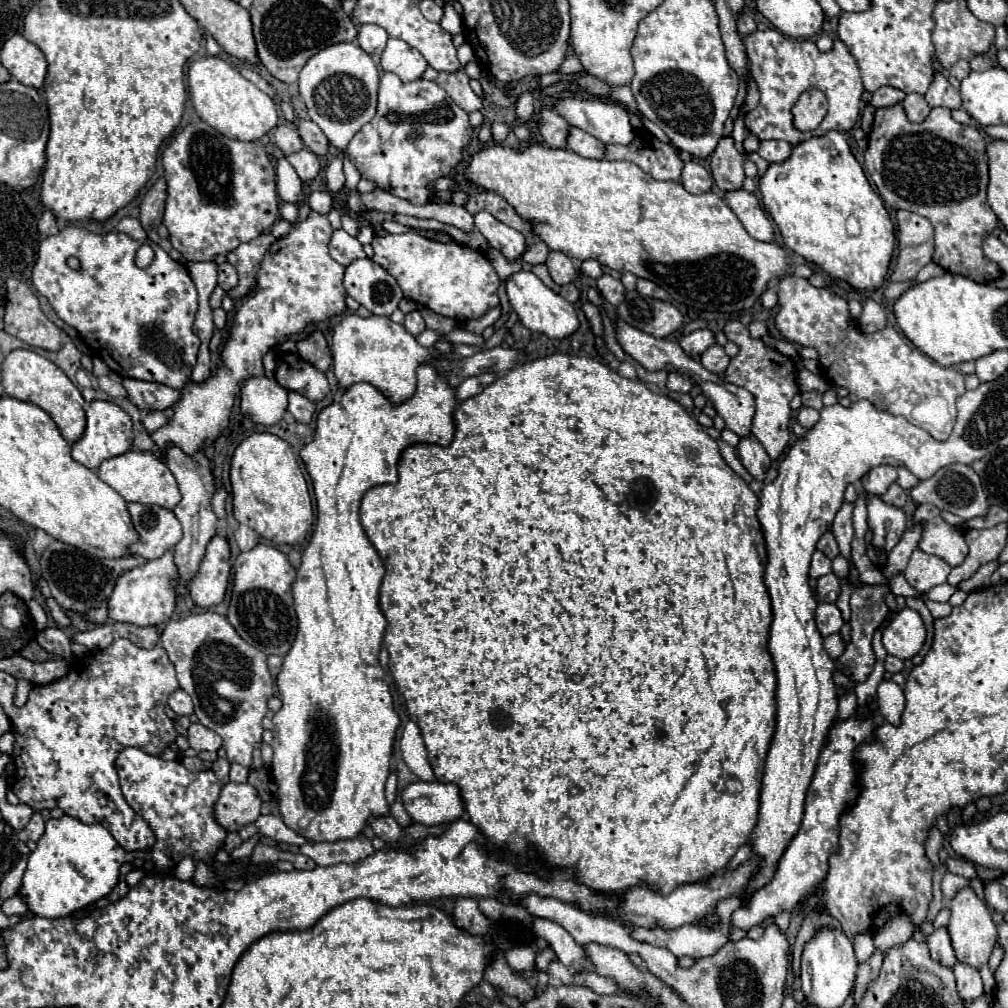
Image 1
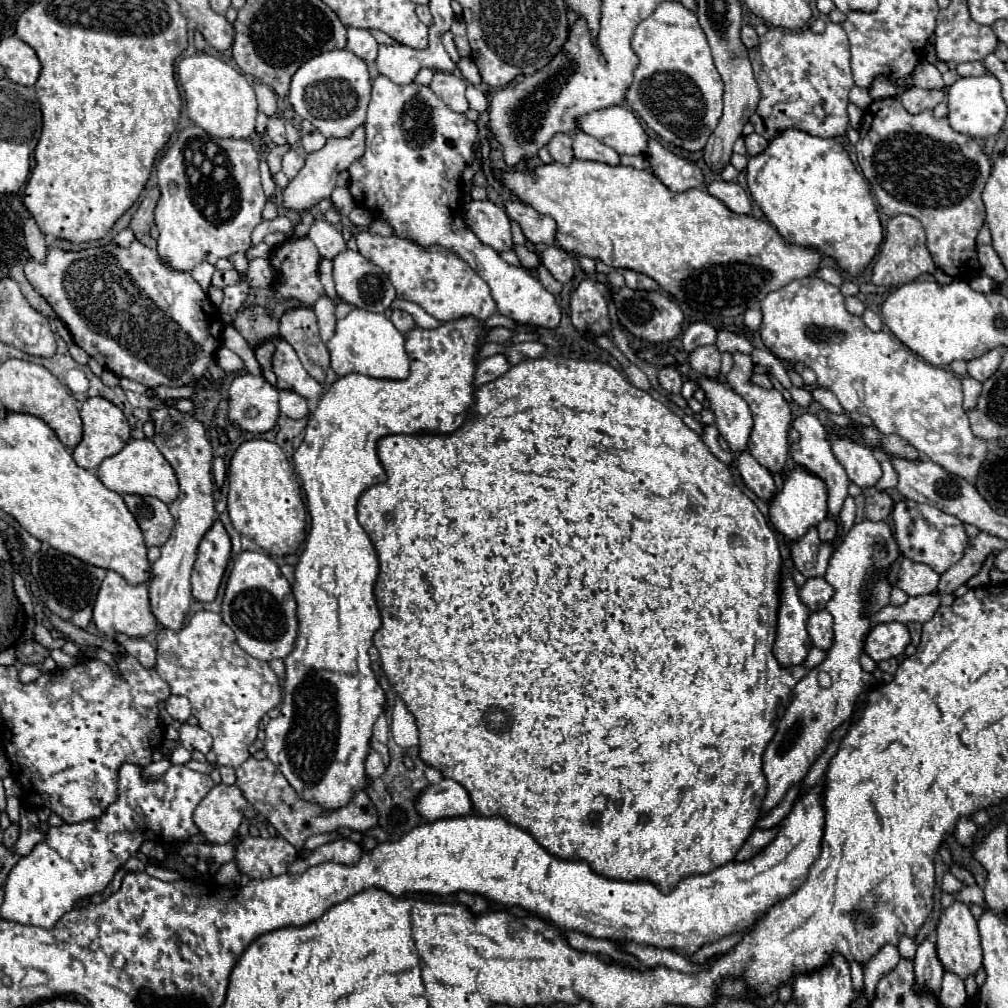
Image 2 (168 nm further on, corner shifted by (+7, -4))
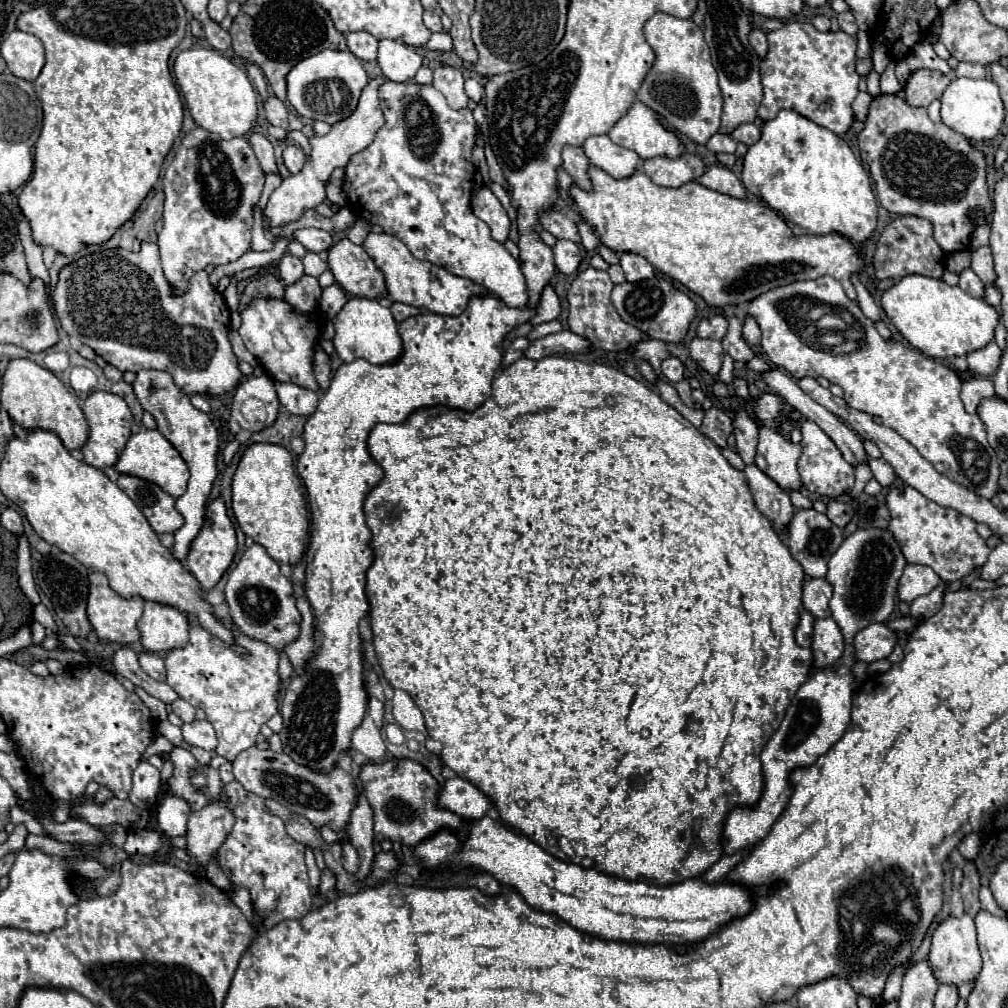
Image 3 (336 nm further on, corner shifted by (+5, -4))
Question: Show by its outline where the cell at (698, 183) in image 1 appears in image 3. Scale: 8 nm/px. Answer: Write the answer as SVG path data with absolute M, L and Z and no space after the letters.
M685 153L679 159L653 157L643 163L645 173L661 187L681 187L703 175L705 167L697 155Z

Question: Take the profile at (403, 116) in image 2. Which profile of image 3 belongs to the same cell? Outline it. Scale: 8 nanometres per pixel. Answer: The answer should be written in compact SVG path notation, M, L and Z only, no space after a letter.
M415 81L383 83L379 95L383 99L387 123L377 131L375 141L361 153L355 153L345 167L345 191L353 201L351 207L355 215L369 223L381 225L387 235L401 239L417 259L427 259L439 267L445 267L453 275L467 277L483 285L509 307L525 307L527 285L517 259L491 237L489 225L481 221L469 205L473 187L471 179L475 173L471 153L477 137L471 111L451 109L443 93L431 85L419 85Z

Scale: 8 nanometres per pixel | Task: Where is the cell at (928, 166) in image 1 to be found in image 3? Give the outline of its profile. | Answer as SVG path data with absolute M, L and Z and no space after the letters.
M901 93L877 95L873 99L865 129L859 133L859 149L863 165L869 165L869 175L875 183L877 199L889 213L929 219L933 223L935 241L945 253L969 249L969 239L975 231L975 225L969 221L969 211L973 207L981 207L987 215L993 211L989 187L985 181L985 155L981 151L977 151L961 133L949 129L941 121L933 123L927 117L927 109L907 105Z

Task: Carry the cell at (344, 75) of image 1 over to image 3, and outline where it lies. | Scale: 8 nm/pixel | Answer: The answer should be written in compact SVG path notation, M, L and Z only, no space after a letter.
M319 51L307 59L301 59L287 73L287 101L299 113L299 117L311 121L325 121L329 125L345 119L357 107L361 89L369 77L361 61L351 51Z

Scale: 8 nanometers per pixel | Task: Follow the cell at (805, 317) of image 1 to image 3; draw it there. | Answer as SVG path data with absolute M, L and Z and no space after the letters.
M829 275L813 281L795 281L785 287L765 291L751 299L749 315L755 317L761 329L761 347L775 367L785 369L795 379L825 377L831 383L843 387L843 399L859 411L881 417L883 425L895 429L905 441L909 441L921 457L925 457L941 475L967 487L979 497L991 499L999 485L999 461L995 451L987 443L985 425L979 415L969 415L959 399L961 379L949 365L903 345L901 341L885 341L871 319L863 315L859 305L851 301L841 283Z

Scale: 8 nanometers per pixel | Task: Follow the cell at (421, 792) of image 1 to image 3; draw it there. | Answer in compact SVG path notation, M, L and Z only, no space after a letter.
M453 777L445 783L439 795L439 807L449 809L467 819L481 819L493 807L489 797L463 777Z

